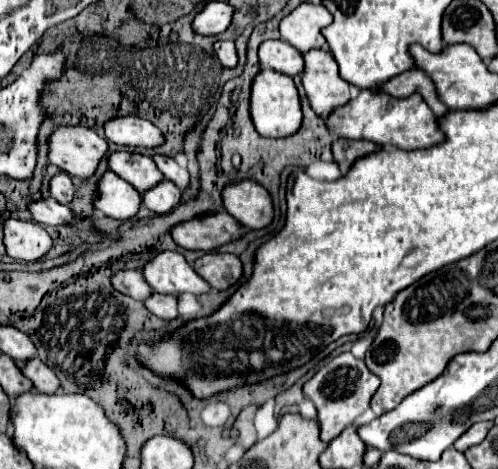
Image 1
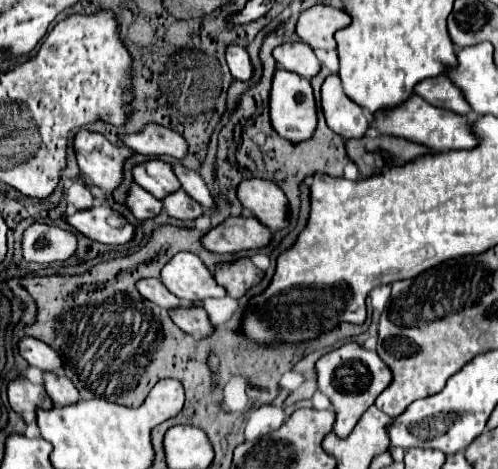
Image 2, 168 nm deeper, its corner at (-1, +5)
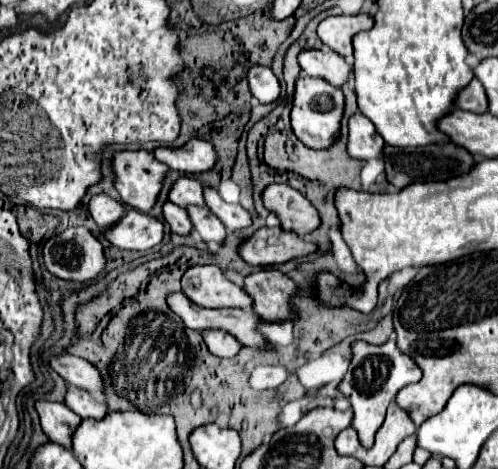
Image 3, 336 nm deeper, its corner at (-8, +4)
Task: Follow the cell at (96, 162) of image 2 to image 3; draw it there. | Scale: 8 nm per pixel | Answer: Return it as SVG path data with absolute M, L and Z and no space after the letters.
M118 150L114 152L112 158L112 172L114 172L114 188L122 196L122 202L136 208L138 212L148 212L156 202L162 178L168 172L168 168L146 150Z

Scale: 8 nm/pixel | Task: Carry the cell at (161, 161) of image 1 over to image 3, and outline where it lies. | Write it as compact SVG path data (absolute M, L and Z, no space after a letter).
M204 184L204 200L206 200L206 206L222 220L226 230L234 232L234 230L240 230L240 228L246 228L252 224L250 214L240 204L224 202L220 198L220 194L216 192L216 188L206 186L206 184Z

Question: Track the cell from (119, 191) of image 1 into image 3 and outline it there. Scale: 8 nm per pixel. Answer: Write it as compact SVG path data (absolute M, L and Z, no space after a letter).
M164 202L162 206L162 216L164 220L170 224L172 232L178 232L178 234L188 234L192 230L192 222L186 214L184 208L172 204L172 202Z

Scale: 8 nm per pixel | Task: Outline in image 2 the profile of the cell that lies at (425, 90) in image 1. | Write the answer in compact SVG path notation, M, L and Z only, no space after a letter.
M447 75L421 81L415 87L415 93L421 95L427 103L431 103L435 107L449 109L449 111L455 111L465 117L475 117L475 115L469 115L471 107L467 103L465 95L461 93L461 89L457 89L457 85Z

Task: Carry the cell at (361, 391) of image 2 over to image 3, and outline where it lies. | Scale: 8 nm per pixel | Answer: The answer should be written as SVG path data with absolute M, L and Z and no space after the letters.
M354 340L352 342L352 360L350 360L350 368L344 374L342 382L338 384L338 392L344 394L354 410L354 420L352 420L352 428L358 434L358 440L364 448L372 448L374 444L374 434L380 428L386 408L388 404L396 398L398 390L420 380L422 372L416 366L416 362L402 354L394 342L386 342L382 346L374 346L368 344L364 340Z

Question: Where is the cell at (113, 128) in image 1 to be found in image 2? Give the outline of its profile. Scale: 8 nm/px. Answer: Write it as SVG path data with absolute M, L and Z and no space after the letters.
M147 125L145 131L127 135L123 143L131 147L135 153L141 153L147 157L169 155L175 159L183 159L189 149L187 141L177 131L161 127L161 125Z

